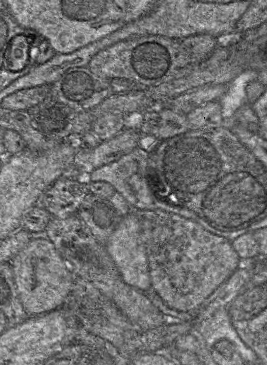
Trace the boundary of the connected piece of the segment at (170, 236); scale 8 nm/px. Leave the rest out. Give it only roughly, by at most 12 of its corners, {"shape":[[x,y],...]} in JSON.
{"shape":[[132,210],[151,287],[196,312],[238,268],[232,242],[163,210]]}

